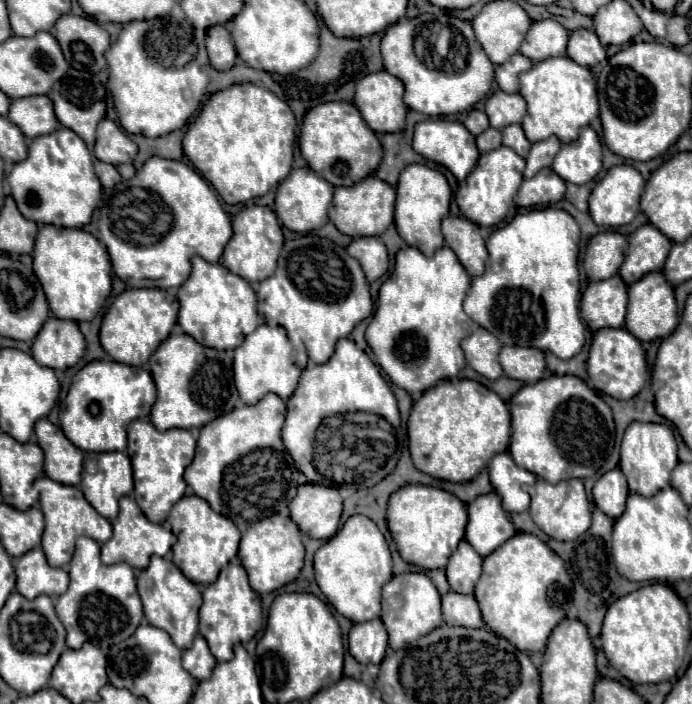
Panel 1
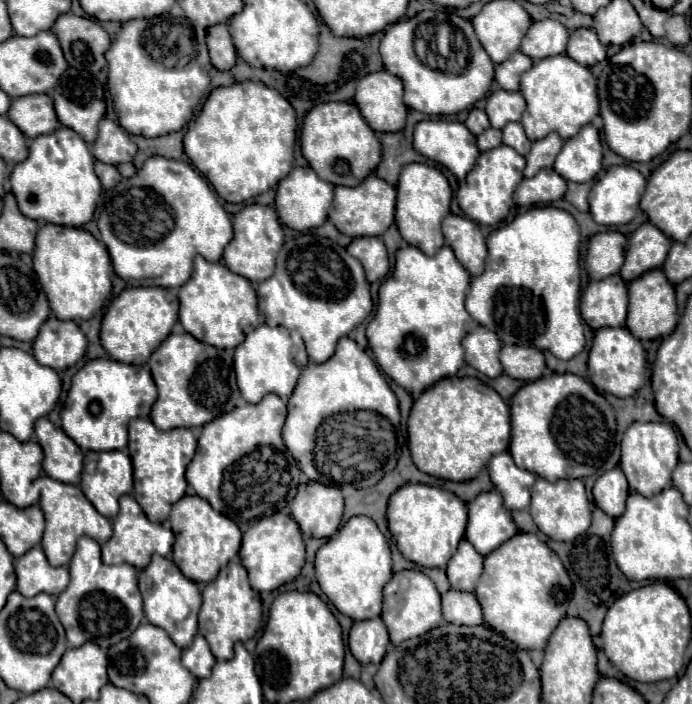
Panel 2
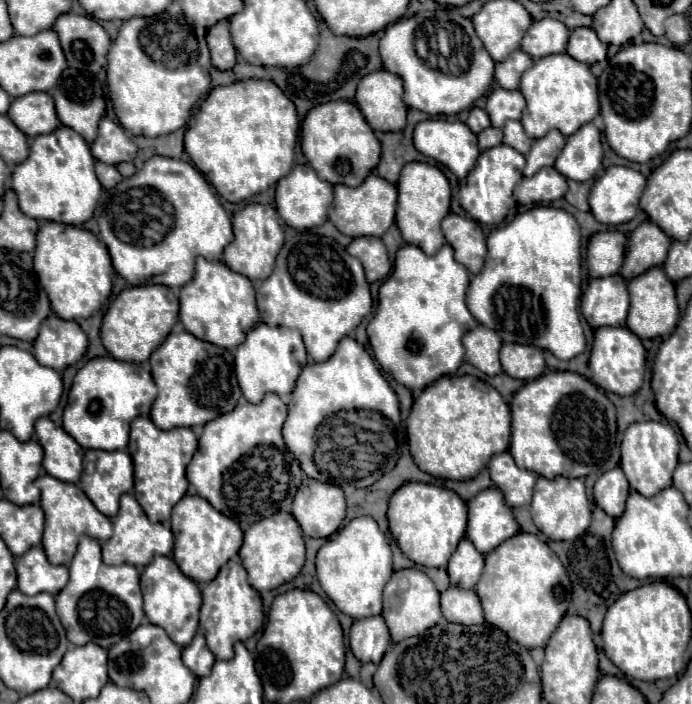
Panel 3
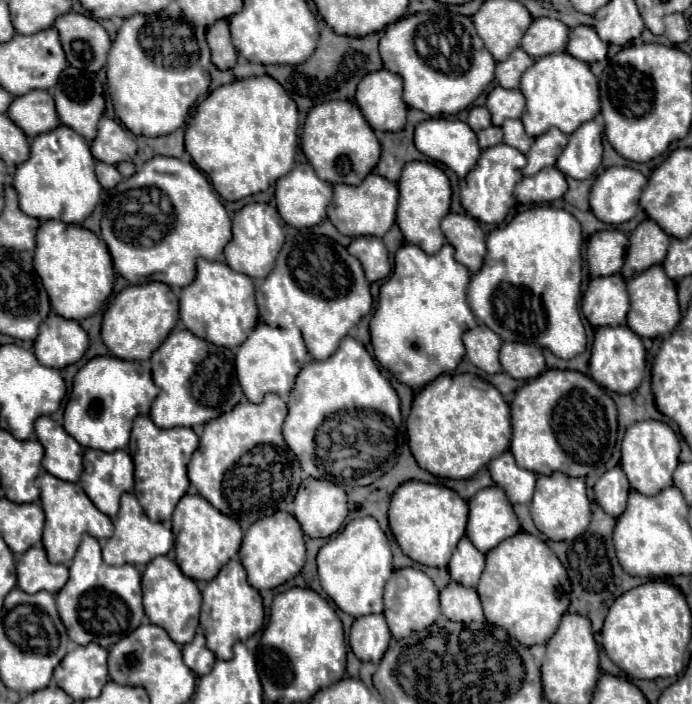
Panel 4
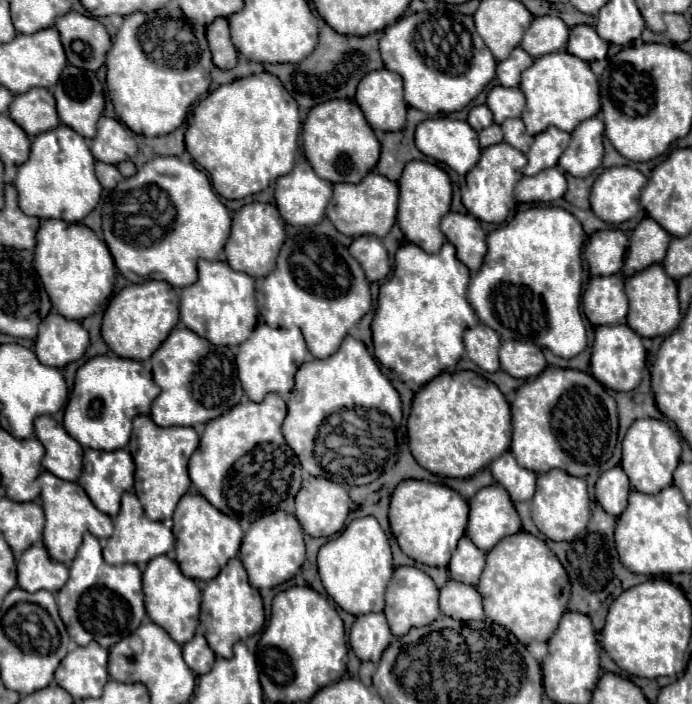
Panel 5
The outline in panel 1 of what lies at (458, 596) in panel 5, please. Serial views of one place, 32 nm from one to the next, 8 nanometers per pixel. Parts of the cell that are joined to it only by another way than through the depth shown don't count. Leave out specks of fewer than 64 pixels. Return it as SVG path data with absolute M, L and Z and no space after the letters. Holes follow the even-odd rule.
M450 590L446 596L442 596L442 614L446 624L452 626L466 626L466 628L480 628L482 612L472 594L460 594Z

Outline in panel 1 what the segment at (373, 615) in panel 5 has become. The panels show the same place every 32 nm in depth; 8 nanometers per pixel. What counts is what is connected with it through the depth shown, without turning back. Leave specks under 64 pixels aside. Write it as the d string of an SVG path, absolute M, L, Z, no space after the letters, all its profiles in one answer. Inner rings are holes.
M380 618L358 622L348 634L348 650L360 664L380 664L388 648L388 634Z

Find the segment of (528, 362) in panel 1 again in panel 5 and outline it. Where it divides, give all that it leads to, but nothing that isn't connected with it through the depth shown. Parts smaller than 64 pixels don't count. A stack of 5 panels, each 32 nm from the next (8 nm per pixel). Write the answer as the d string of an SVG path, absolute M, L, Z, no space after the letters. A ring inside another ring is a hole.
M504 340L500 346L502 370L514 378L534 378L546 368L542 348L532 342Z

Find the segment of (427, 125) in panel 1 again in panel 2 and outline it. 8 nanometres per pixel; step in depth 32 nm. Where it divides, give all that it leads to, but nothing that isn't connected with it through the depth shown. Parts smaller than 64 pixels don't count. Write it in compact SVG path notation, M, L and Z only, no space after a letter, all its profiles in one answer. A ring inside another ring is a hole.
M422 120L414 128L414 148L416 152L424 154L426 158L436 160L438 164L446 166L458 180L466 178L466 174L474 168L480 150L476 148L476 136L468 132L462 122L448 122L448 120Z

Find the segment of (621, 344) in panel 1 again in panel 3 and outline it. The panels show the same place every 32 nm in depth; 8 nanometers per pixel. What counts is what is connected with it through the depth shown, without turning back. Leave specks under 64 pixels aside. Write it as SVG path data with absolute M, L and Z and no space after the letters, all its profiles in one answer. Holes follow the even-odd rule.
M604 326L596 330L590 354L590 380L596 386L614 392L618 396L634 394L642 386L644 368L646 368L646 350L640 338L630 328Z

